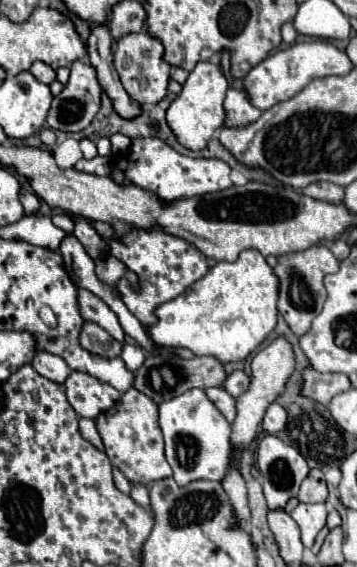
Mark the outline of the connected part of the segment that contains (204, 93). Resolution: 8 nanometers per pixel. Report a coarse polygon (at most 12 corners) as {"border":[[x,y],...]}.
{"border":[[199,62],[167,108],[179,144],[203,150],[223,126],[227,80]]}

